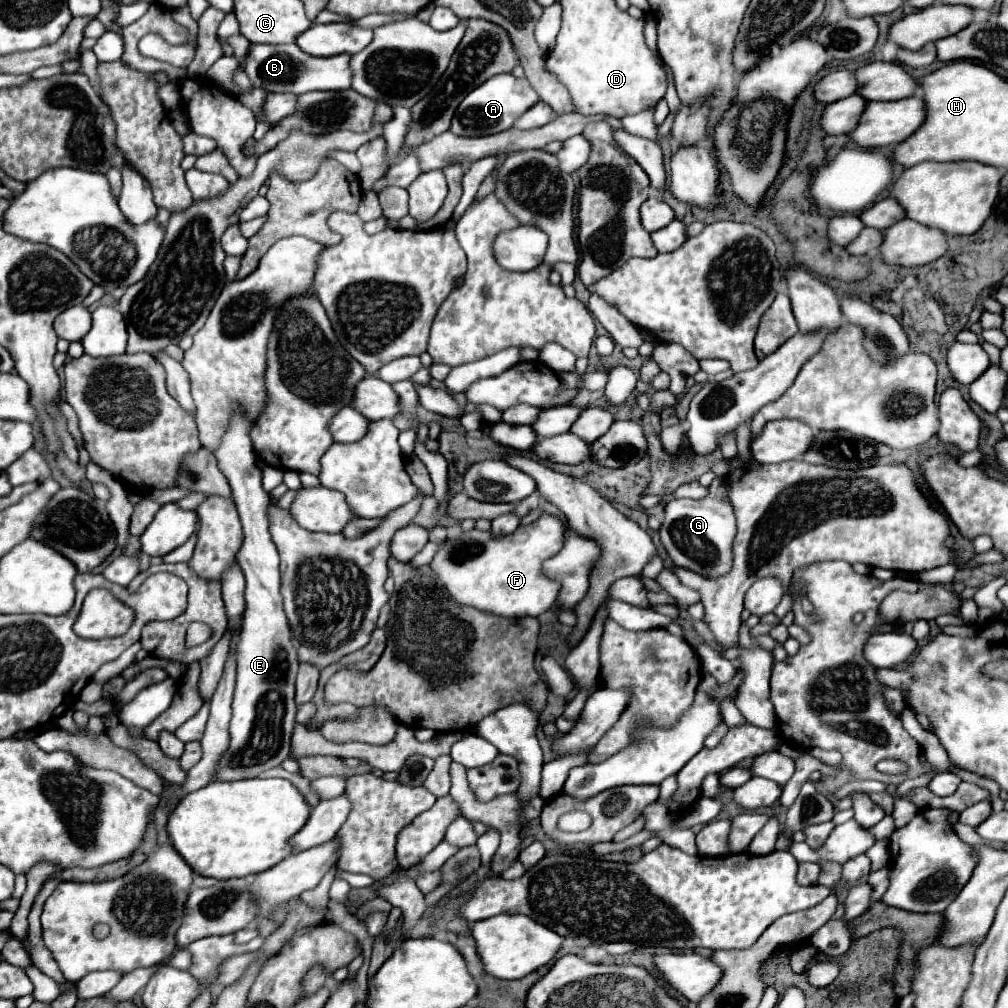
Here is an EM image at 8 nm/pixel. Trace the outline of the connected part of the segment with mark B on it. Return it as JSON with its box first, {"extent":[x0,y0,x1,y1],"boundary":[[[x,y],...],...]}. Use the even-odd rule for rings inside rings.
{"extent":[244,45,352,95],"boundary":[[[252,45],[244,61],[248,77],[264,91],[302,95],[308,91],[338,91],[352,87],[348,53],[334,57],[310,57],[308,53],[302,53],[298,45]]]}

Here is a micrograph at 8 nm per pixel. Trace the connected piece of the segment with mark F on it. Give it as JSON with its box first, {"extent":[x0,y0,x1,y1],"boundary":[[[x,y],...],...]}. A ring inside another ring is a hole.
{"extent":[430,513,566,617],"boundary":[[[542,513],[534,523],[526,527],[518,527],[512,535],[506,535],[500,539],[492,537],[490,531],[472,529],[472,531],[454,535],[444,545],[440,545],[440,551],[436,553],[430,567],[436,579],[448,589],[452,599],[462,605],[470,605],[480,611],[488,611],[488,613],[502,615],[502,617],[526,617],[526,615],[538,617],[540,613],[548,611],[558,597],[560,583],[542,573],[542,563],[554,557],[562,549],[564,535],[566,535],[564,521],[550,513]]]}

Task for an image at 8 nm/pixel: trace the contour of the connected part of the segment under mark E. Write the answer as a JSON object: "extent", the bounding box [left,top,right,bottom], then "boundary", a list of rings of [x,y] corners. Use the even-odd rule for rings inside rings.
{"extent":[214,415,298,781],"boundary":[[[236,415],[220,447],[214,451],[218,465],[232,487],[232,497],[234,497],[234,503],[236,503],[236,509],[238,509],[238,515],[244,527],[244,543],[242,543],[242,549],[236,561],[246,577],[246,613],[242,619],[242,633],[238,641],[238,679],[236,679],[234,701],[232,701],[234,713],[230,719],[230,743],[226,747],[226,753],[222,753],[222,757],[218,759],[214,781],[238,781],[238,779],[248,779],[248,777],[258,777],[260,773],[272,767],[278,767],[290,753],[290,739],[292,739],[292,731],[296,725],[294,681],[298,673],[298,659],[296,659],[296,649],[292,645],[292,631],[282,609],[278,551],[268,533],[266,509],[268,509],[270,497],[262,487],[262,471],[256,467],[256,455],[254,455],[248,433],[250,433],[248,421],[242,415]]]}

